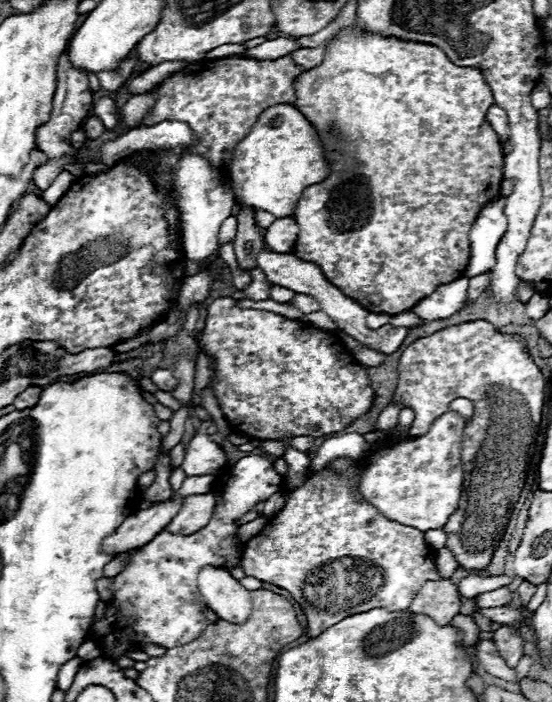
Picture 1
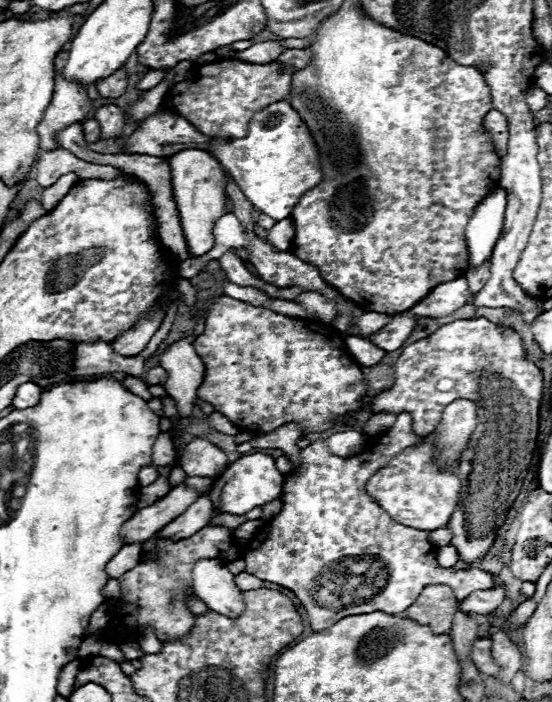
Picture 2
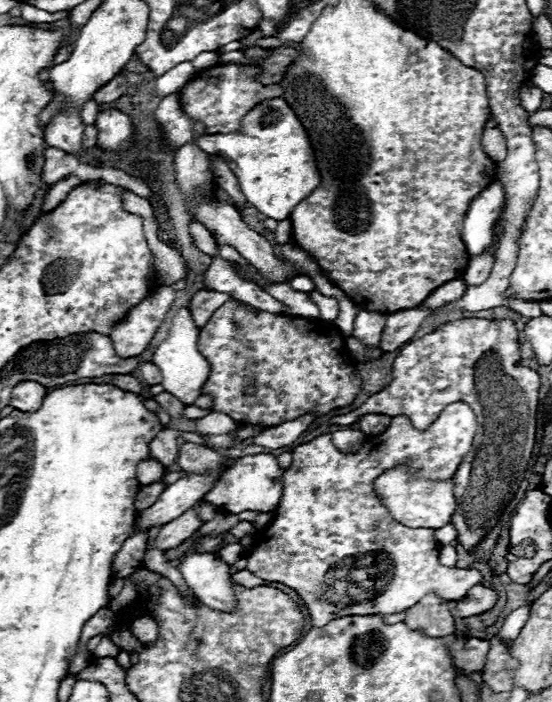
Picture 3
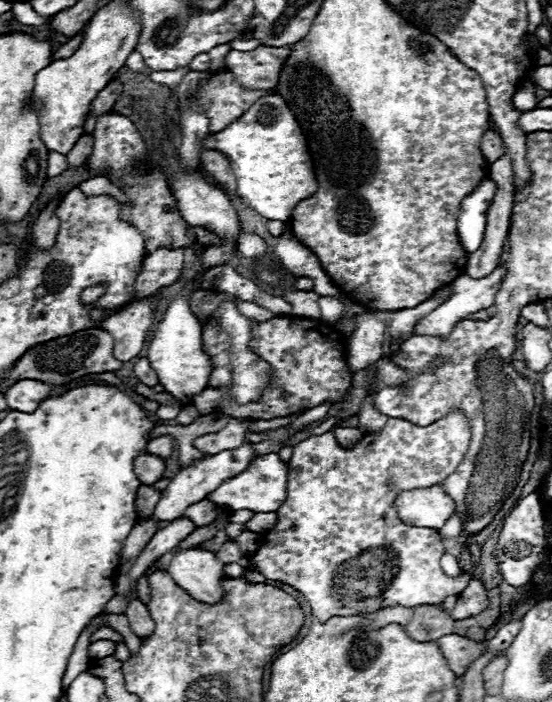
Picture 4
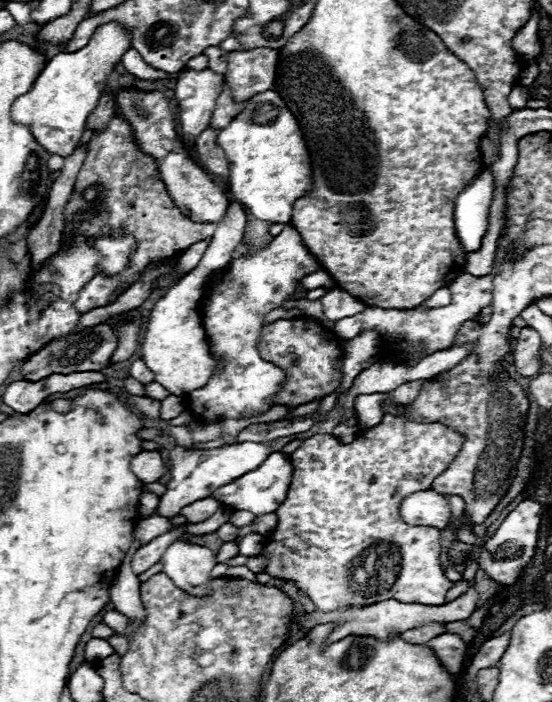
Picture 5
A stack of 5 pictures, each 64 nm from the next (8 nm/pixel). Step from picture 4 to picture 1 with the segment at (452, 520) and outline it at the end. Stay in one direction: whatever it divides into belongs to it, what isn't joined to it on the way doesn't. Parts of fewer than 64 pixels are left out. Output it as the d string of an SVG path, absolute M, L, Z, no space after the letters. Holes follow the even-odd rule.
M430 530L430 532L426 532L426 544L436 548L436 550L444 548L446 540L448 540L448 536L446 536L444 530Z

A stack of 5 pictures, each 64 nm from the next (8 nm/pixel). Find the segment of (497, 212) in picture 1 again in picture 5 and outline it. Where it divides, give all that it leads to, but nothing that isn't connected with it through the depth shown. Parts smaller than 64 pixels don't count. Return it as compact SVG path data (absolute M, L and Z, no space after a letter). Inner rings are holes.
M486 166L478 176L458 194L454 206L456 236L466 252L474 252L482 246L482 238L488 230L488 214L494 194L494 178Z

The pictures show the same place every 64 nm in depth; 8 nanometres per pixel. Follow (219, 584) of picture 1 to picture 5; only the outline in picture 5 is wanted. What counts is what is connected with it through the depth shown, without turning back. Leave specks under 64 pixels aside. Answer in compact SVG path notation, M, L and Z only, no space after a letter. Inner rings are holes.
M186 540L172 542L162 554L162 572L182 590L204 596L208 594L210 570L216 566L216 556L206 546Z

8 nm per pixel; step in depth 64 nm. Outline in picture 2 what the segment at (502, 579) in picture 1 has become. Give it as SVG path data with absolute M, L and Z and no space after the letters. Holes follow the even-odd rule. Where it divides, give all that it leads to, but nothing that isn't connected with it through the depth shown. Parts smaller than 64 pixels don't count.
M454 400L448 404L448 408L444 409L442 420L436 426L436 430L426 436L414 434L412 416L408 412L402 412L398 414L394 426L384 436L376 438L376 442L368 442L368 448L364 448L358 456L350 456L350 458L334 456L328 450L326 440L316 440L310 446L302 448L298 468L294 468L290 474L284 476L282 510L268 522L266 534L262 534L262 528L260 528L258 534L248 544L248 552L244 554L246 572L254 574L260 580L268 580L268 582L290 588L298 596L302 606L306 608L310 626L314 632L324 630L326 626L332 626L344 616L370 614L374 610L382 610L386 614L400 614L410 604L416 602L416 598L422 594L426 586L440 586L440 584L450 586L458 600L470 596L474 590L492 588L492 576L478 568L454 570L454 568L438 566L438 560L436 560L438 548L428 540L430 532L408 528L408 526L394 522L380 508L380 504L366 492L366 482L380 468L384 468L396 454L400 454L408 446L420 444L424 438L430 438L438 450L434 456L438 470L454 468L460 462L460 454L464 452L476 426L478 426L478 414L476 414L474 402ZM372 586L376 588L376 596L370 596L370 594L364 596L364 592L370 592L366 588L372 588Z

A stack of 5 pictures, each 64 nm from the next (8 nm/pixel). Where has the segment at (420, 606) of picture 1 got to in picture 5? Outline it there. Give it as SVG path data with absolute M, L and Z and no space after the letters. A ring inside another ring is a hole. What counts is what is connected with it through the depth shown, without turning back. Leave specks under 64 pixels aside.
M428 624L428 626L422 626L422 628L412 628L412 630L406 630L402 634L402 640L410 642L410 644L424 644L428 642L430 638L438 636L438 634L444 634L444 626L446 624Z

